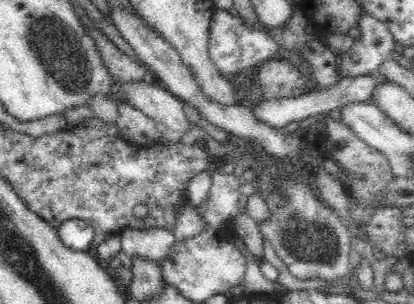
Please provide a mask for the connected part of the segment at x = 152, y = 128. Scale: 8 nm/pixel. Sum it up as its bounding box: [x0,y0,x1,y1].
[116,102,182,145]

